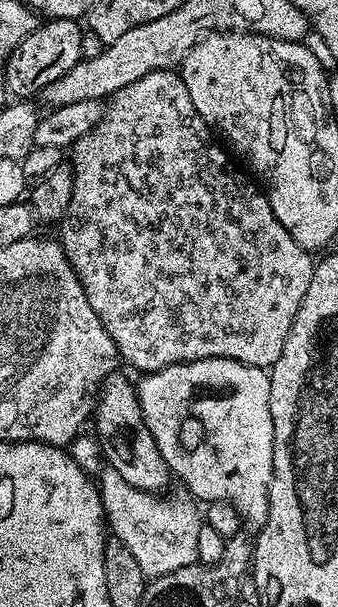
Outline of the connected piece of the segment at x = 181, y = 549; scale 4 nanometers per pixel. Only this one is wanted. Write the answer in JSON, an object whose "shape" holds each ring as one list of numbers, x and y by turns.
{"shape":[[109,468,103,469,101,474,100,493,109,533,136,556,136,564,140,564,140,572,144,572,147,579,153,580,198,562,196,539,204,522,193,501,181,502,178,498,162,498,166,496,149,490,137,490,124,481,120,472]]}

